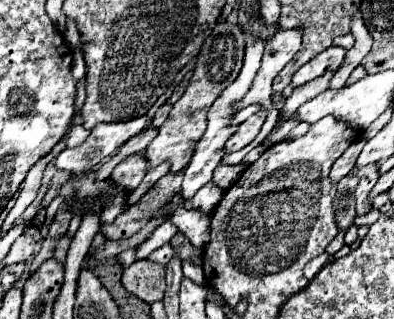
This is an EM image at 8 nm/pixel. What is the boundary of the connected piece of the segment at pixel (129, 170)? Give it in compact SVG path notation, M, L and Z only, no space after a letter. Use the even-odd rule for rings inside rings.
M134 153L134 155L128 155L126 159L122 159L114 171L112 171L112 179L124 187L126 191L134 191L138 187L138 183L142 181L144 173L148 169L148 163L146 163L146 157L142 153Z

